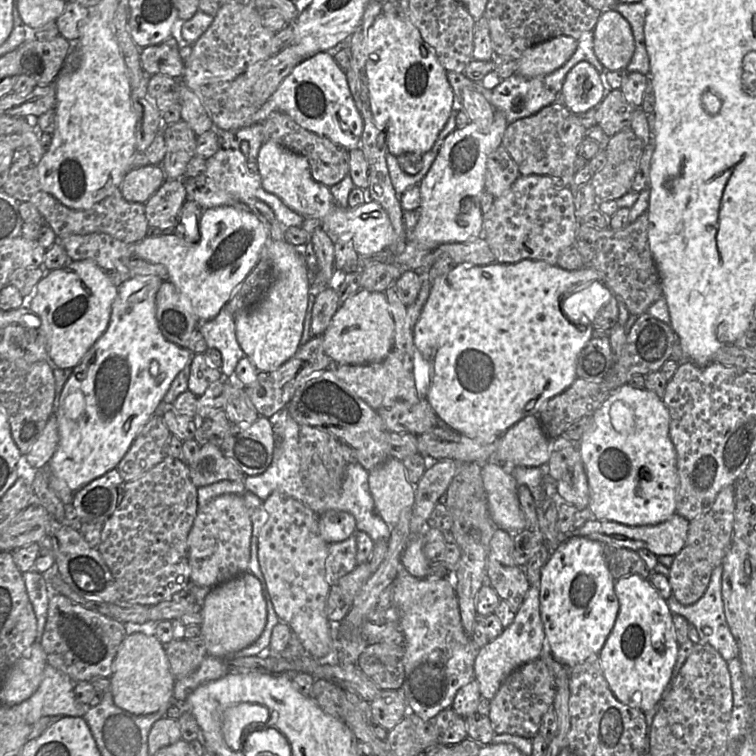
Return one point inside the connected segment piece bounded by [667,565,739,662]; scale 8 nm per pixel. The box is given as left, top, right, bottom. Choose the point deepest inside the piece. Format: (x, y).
(707, 614)

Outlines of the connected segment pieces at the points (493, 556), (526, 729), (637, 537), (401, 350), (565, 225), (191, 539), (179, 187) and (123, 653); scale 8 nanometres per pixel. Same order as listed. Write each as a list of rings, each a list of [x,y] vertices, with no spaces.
[[[497,528],[490,541],[487,557],[488,582],[501,600],[506,600],[515,614],[524,602],[530,583],[513,559],[513,535]]]
[[[537,658],[516,668],[501,684],[490,703],[490,720],[496,734],[512,734],[533,739],[541,720],[553,708],[556,684],[546,663]]]
[[[674,513],[667,520],[643,526],[629,526],[615,521],[590,519],[580,527],[573,527],[570,531],[559,533],[556,539],[548,541],[547,548],[551,555],[563,542],[573,536],[581,536],[603,544],[625,547],[634,551],[646,548],[655,555],[677,555],[686,545],[689,521]]]
[[[393,287],[387,288],[384,295],[394,322],[394,341],[387,356],[379,362],[370,364],[333,364],[335,375],[345,381],[375,411],[382,407],[390,407],[398,401],[416,404],[420,400],[413,376],[415,345],[408,324],[407,306],[400,301]]]
[[[519,175],[509,191],[494,198],[490,210],[483,215],[482,237],[496,262],[516,263],[528,259],[555,265],[560,252],[575,243],[578,219],[574,191],[550,176]]]
[[[224,494],[198,510],[188,534],[190,582],[213,588],[248,572],[252,523],[243,496]]]
[[[165,179],[159,189],[145,202],[149,227],[174,227],[177,214],[186,200],[183,180]]]
[[[135,630],[126,635],[112,663],[110,690],[114,703],[134,715],[157,712],[173,698],[175,678],[164,650],[165,645],[151,632]]]

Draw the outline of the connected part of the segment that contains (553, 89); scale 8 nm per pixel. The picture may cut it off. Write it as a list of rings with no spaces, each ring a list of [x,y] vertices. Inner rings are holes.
[[[593,30],[584,32],[577,40],[577,48],[569,60],[560,68],[550,74],[526,78],[518,73],[514,73],[508,78],[502,80],[494,89],[484,88],[480,82],[474,82],[463,75],[453,71],[447,71],[447,79],[455,94],[455,105],[459,107],[459,101],[462,89],[474,88],[494,107],[495,110],[500,111],[506,118],[508,124],[516,120],[529,117],[539,110],[553,103],[556,94],[561,91],[563,82],[567,73],[580,61],[589,62],[599,73],[603,79],[605,76],[605,68],[597,59],[593,49]]]

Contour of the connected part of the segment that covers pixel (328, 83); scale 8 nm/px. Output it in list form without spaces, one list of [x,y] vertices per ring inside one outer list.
[[[317,53],[296,65],[253,115],[252,124],[261,124],[274,112],[289,115],[302,128],[329,139],[347,151],[360,146],[363,119],[349,90],[346,73],[329,53]]]

